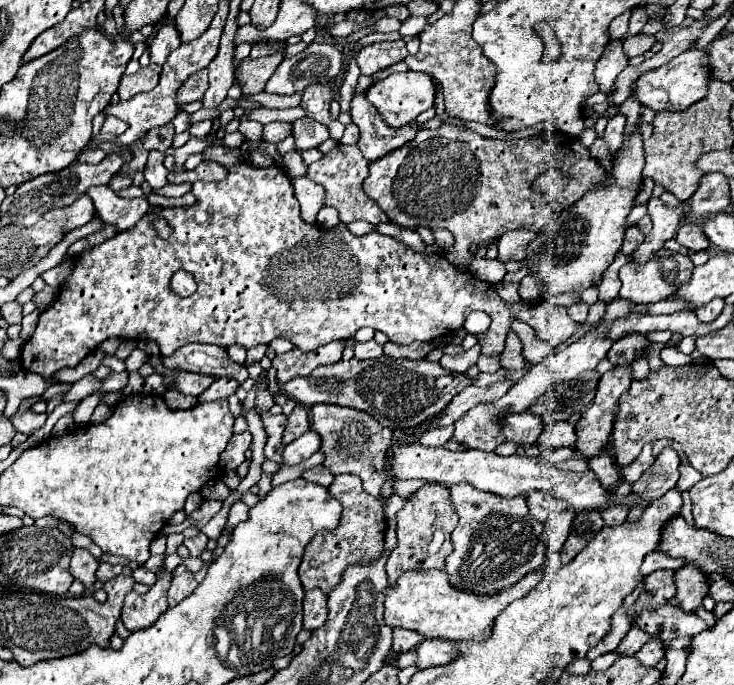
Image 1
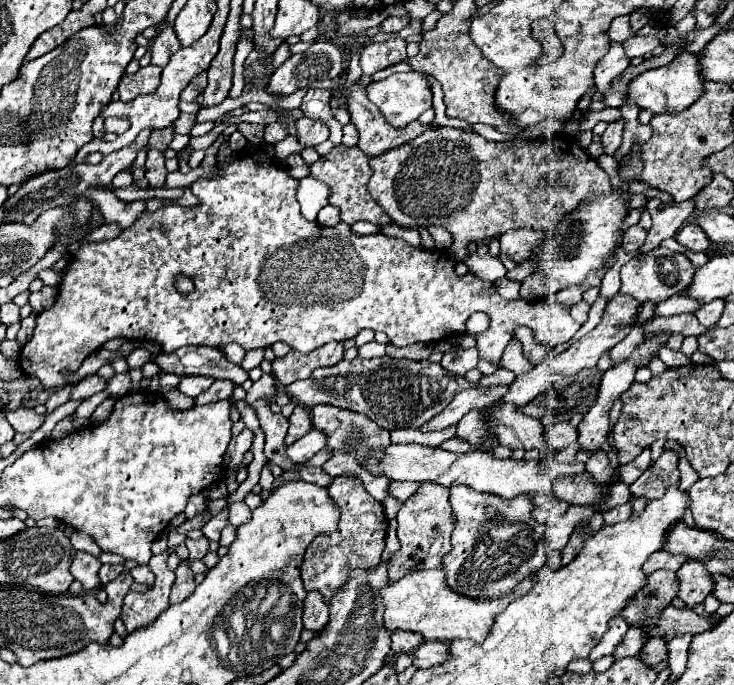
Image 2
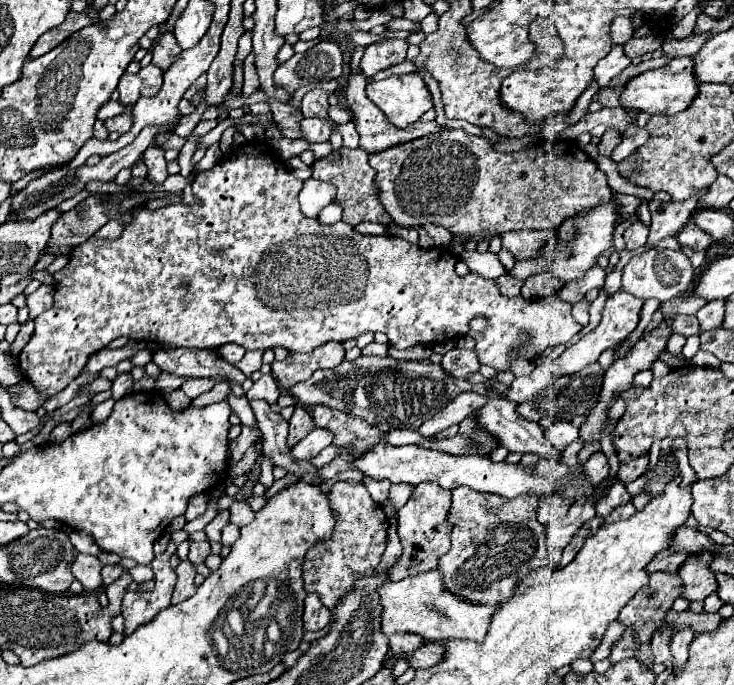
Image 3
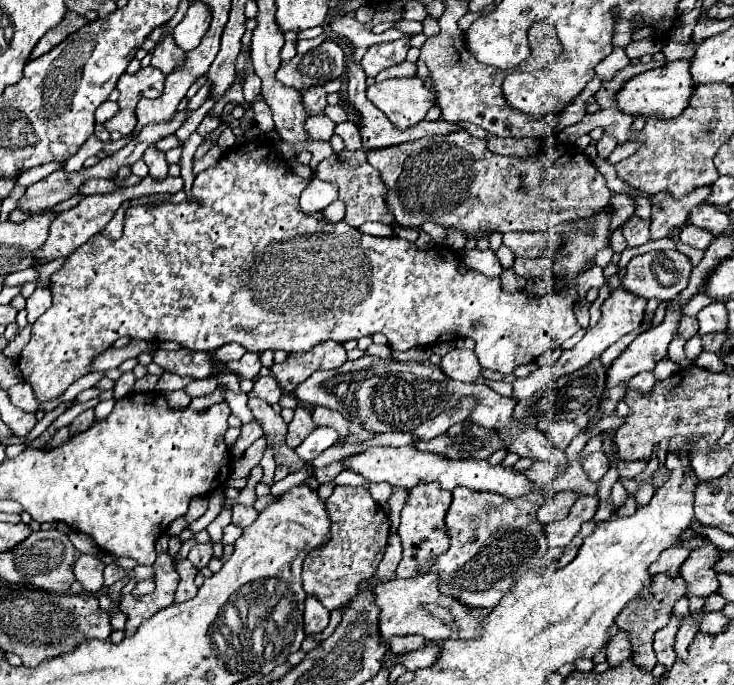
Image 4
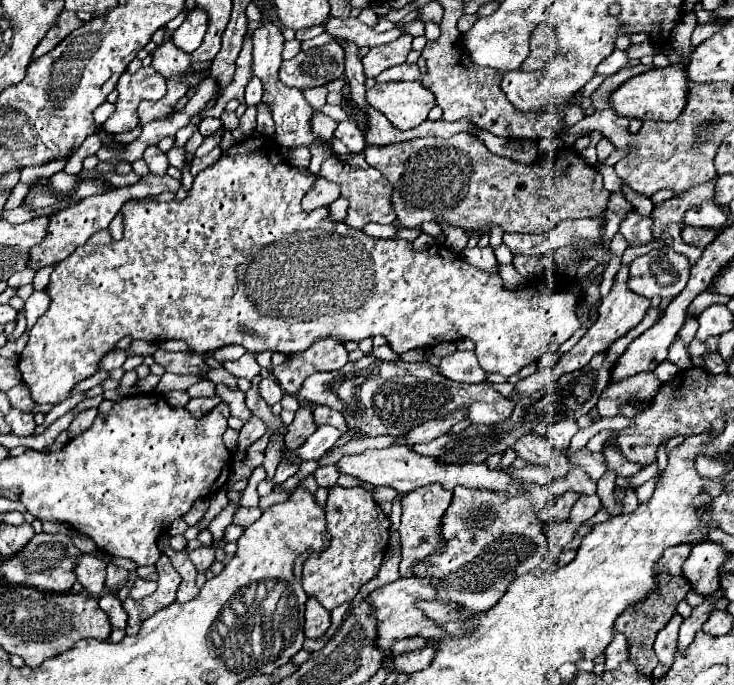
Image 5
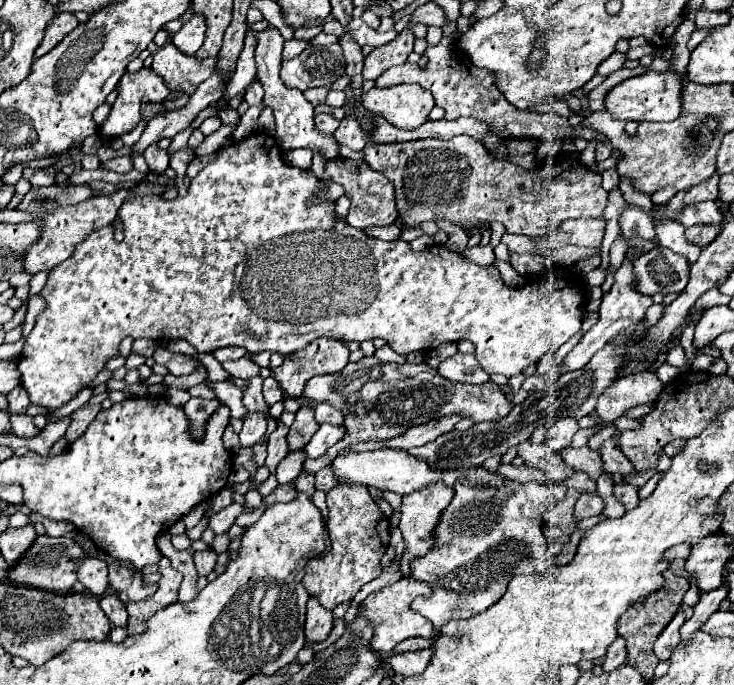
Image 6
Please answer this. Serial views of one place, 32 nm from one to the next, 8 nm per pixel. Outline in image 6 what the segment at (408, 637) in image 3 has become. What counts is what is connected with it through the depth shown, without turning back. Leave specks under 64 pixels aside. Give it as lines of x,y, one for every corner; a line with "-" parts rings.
408,638
408,640
402,640
394,646
392,652
396,654
402,654
402,652
410,652
410,650
422,650
422,648
430,648
432,642
428,638

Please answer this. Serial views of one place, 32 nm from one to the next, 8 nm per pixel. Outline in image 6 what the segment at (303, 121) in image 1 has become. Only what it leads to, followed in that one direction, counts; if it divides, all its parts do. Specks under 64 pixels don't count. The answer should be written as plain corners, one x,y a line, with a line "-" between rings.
316,114
316,116
314,116
314,126
316,126
316,130
322,132
322,134
326,134
326,136
332,136
334,130
338,128
338,124
340,124
340,122
338,122
334,116
330,116
330,114

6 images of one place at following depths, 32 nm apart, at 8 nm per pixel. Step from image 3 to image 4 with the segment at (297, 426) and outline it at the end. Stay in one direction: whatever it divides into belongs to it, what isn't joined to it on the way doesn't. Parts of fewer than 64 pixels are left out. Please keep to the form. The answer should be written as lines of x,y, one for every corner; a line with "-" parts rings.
298,406
294,410
294,418
288,424
288,436
286,436
286,444
290,448
296,448
296,444
300,444
312,430
316,428
314,420
312,420
312,412
306,406

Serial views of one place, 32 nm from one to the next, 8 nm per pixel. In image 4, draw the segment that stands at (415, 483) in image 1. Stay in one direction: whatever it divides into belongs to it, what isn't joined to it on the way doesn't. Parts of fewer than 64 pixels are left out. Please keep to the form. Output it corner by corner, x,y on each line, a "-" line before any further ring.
393,487
393,493
388,501
390,505
390,512
389,512
389,520
391,527
394,529
398,529
400,525
400,513
404,504
408,498
409,492
406,489

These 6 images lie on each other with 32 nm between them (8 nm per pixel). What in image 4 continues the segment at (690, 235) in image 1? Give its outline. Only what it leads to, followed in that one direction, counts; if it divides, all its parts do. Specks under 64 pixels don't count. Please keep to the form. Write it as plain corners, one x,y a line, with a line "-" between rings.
686,224
680,230
680,242
688,244
692,248
698,248
698,250
706,250
710,246
710,242
712,242
712,236
708,236
708,232
696,228
694,224

